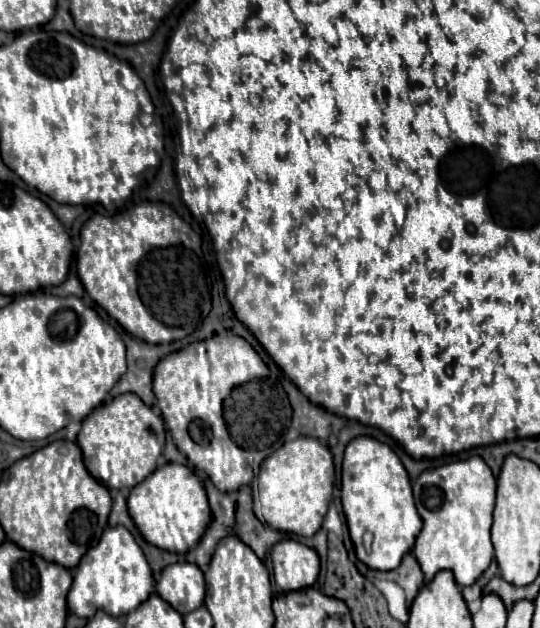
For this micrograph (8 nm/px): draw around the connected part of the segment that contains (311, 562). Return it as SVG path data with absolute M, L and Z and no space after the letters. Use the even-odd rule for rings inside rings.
M280 541L272 547L274 581L282 591L312 587L320 573L318 553L298 541Z

